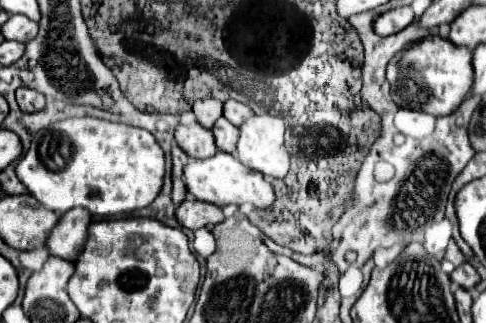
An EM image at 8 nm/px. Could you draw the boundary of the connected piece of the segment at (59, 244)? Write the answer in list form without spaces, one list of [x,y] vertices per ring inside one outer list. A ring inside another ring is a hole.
[[[73,208],[73,210],[69,210],[65,216],[61,216],[59,224],[57,224],[57,226],[51,230],[51,234],[49,234],[49,240],[47,240],[49,252],[51,252],[53,256],[63,258],[63,260],[75,262],[75,260],[79,258],[81,250],[85,248],[87,238],[89,238],[89,232],[87,232],[89,224],[91,224],[91,214],[89,214],[85,208]]]

